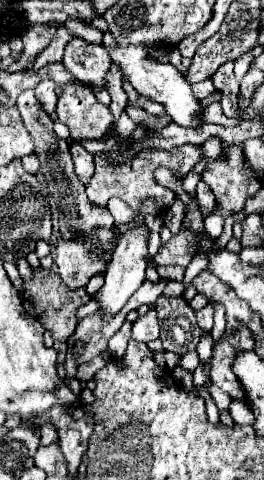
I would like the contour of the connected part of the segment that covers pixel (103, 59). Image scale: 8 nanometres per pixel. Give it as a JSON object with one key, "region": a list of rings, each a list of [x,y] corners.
{"region":[[[82,38],[68,42],[62,64],[84,84],[94,86],[94,92],[104,90],[104,78],[110,70],[110,56],[102,44],[88,44]]]}

